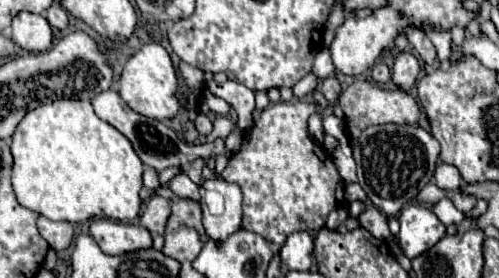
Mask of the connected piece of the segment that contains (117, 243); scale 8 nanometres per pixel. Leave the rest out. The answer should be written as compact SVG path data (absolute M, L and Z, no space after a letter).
M96 218L90 224L90 234L100 250L110 256L146 250L152 246L150 232L140 224L120 224L108 218Z

